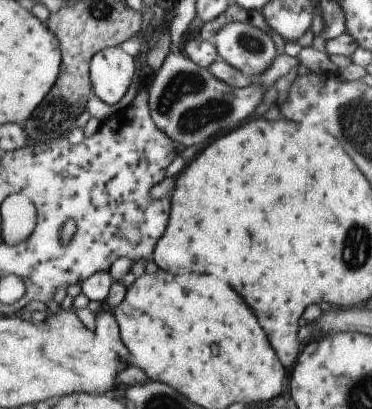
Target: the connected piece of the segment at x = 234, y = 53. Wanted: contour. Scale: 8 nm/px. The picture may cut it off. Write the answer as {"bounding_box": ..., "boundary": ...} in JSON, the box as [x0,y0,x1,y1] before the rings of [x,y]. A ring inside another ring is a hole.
{"bounding_box":[214,22,278,79],"boundary":[[[229,22],[214,43],[220,57],[251,79],[266,72],[278,54],[272,36],[247,22]]]}

